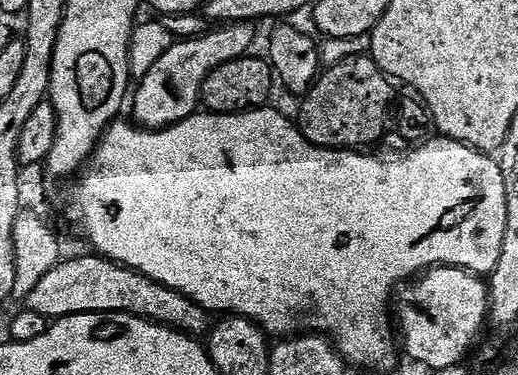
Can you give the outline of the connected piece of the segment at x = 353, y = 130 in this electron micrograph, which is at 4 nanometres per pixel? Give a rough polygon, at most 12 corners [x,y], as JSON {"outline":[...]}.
{"outline":[[369,54],[327,66],[306,92],[302,135],[366,149],[394,115]]}

